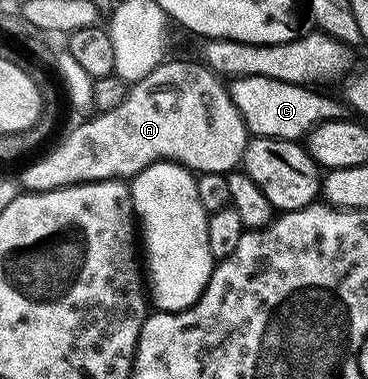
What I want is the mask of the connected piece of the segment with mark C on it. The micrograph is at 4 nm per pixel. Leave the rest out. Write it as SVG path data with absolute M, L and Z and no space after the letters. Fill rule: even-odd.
M235 77L228 86L229 97L240 111L248 132L254 137L278 137L284 141L300 142L314 125L339 117L343 113L340 100L332 101L321 93L312 93L304 85L284 85L266 77Z

